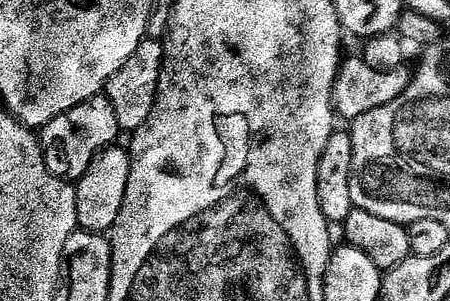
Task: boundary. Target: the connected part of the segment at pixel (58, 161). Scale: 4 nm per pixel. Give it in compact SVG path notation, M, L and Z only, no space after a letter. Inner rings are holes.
M105 94L84 101L64 113L60 113L40 131L42 158L46 160L46 169L57 179L76 181L81 178L90 163L95 160L97 151L102 151L114 138L120 135L116 115Z

